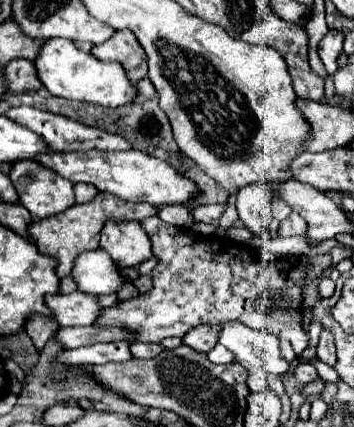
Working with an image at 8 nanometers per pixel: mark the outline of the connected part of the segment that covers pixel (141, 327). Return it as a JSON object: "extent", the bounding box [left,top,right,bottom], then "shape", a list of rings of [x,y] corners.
{"extent":[94,217,330,355],"shape":[[[158,217],[144,219],[142,227],[152,241],[152,253],[158,257],[158,265],[152,271],[154,287],[136,299],[102,309],[94,323],[96,327],[126,327],[126,331],[132,333],[132,343],[160,343],[166,337],[184,337],[186,331],[202,323],[242,321],[254,329],[264,329],[266,333],[288,339],[298,355],[306,349],[308,331],[304,331],[300,315],[304,283],[290,283],[288,271],[300,259],[310,259],[310,277],[318,277],[330,267],[328,255],[278,257],[270,253],[266,257],[258,247],[244,247],[228,237],[190,235]]]}

